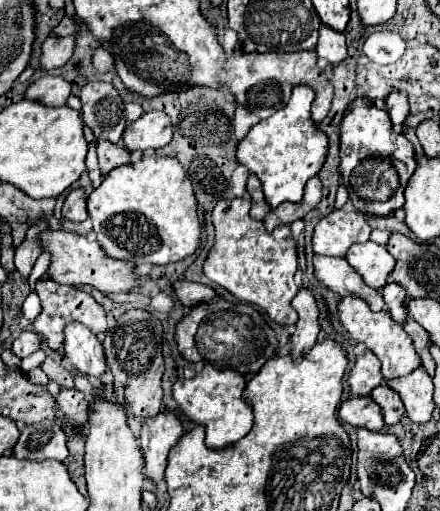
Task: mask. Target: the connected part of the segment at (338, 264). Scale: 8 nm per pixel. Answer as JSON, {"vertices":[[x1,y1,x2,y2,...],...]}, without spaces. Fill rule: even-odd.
{"vertices":[[315,255,313,265,315,265,315,277,337,295,359,297,367,301,373,311,385,309,385,301,379,299,379,291,363,283,363,277,347,263,347,259]]}

